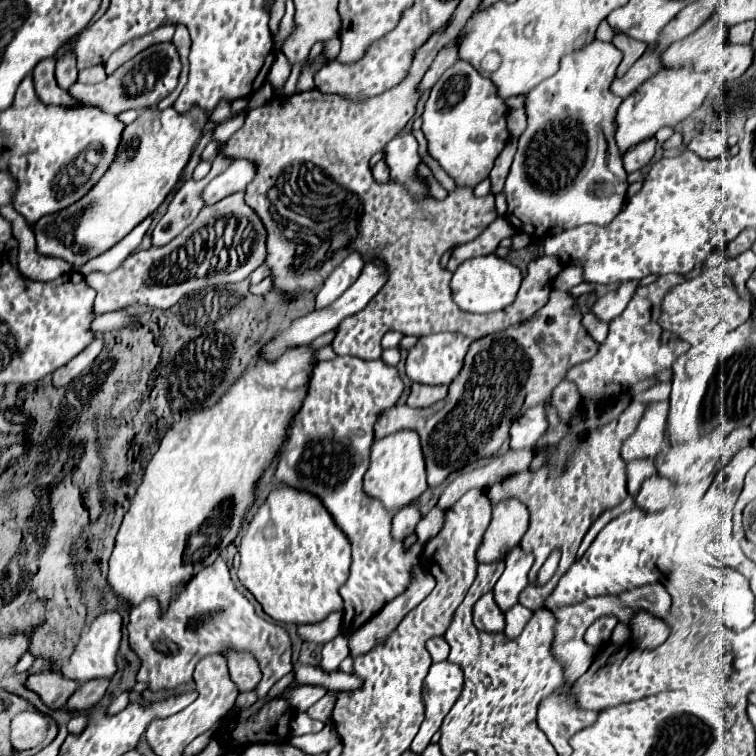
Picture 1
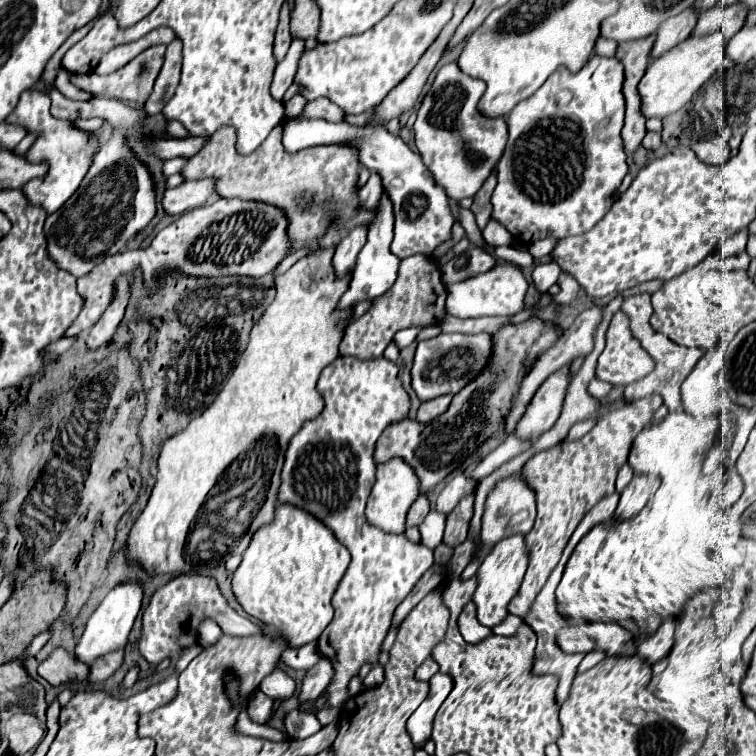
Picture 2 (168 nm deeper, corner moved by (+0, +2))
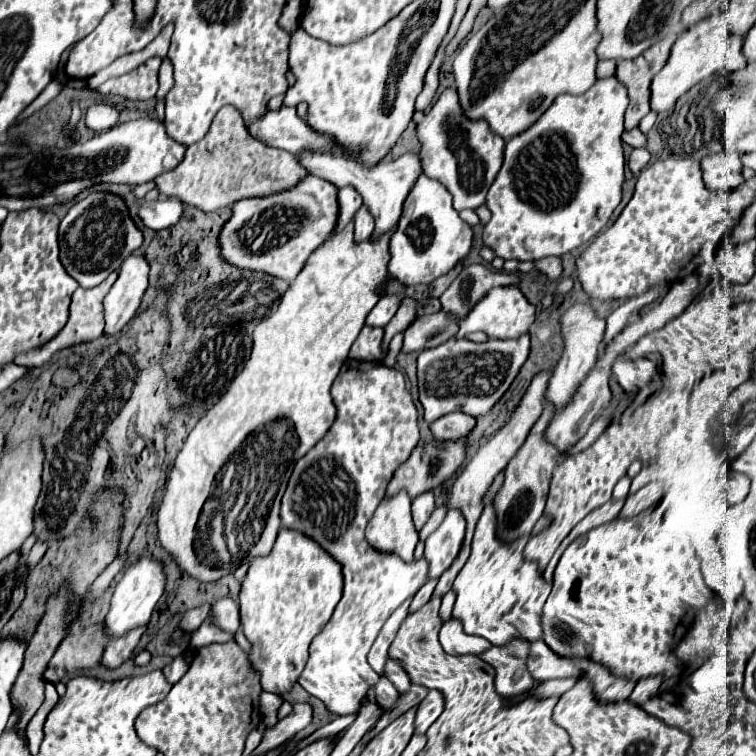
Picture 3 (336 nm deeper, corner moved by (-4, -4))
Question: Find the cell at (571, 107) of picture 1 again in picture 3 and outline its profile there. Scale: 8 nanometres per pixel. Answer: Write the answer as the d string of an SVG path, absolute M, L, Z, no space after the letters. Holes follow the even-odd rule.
M606 77L606 79L596 79L596 83L582 95L560 95L556 97L556 101L542 113L542 117L538 117L536 125L532 125L532 129L526 129L524 133L518 133L518 137L512 137L506 143L504 149L504 163L502 169L498 171L490 191L488 191L488 209L492 211L492 219L486 223L484 227L484 243L488 247L492 247L496 251L498 257L504 259L518 259L518 261L536 261L548 255L564 255L580 245L584 245L586 241L590 241L592 237L596 237L604 225L608 223L612 211L618 207L620 199L622 199L622 183L624 183L624 167L626 167L626 159L624 159L624 151L622 151L622 131L624 131L624 113L628 109L628 89L624 89L624 85L620 85L620 81L616 81L616 77Z

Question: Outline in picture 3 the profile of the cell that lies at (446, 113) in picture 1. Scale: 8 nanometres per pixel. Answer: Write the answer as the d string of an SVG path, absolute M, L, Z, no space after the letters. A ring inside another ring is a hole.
M456 87L444 89L430 111L414 113L414 123L418 141L422 145L420 159L424 175L440 181L450 191L456 211L478 209L484 205L488 189L504 161L506 141L492 133L486 121L472 121L464 109L460 109Z

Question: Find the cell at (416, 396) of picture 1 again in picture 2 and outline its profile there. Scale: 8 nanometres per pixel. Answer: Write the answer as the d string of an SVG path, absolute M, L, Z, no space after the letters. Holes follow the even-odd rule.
M442 395L440 399L432 399L428 403L422 403L418 409L418 421L420 423L430 423L436 417L440 417L448 407L450 407L452 395Z

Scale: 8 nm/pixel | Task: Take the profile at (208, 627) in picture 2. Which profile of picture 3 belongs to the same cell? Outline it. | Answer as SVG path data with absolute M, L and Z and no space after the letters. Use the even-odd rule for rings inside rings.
M218 599L212 605L212 611L208 615L212 619L212 623L216 627L220 627L226 633L236 633L240 627L240 619L238 619L238 605L234 599Z

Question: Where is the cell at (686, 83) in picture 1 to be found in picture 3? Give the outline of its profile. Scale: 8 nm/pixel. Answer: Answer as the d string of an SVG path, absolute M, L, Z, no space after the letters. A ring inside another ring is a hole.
M710 15L710 17L702 19L700 23L696 23L694 27L690 27L686 33L682 33L676 39L676 43L672 45L666 65L652 79L652 87L650 87L652 89L652 99L650 99L652 111L664 113L664 109L672 109L672 105L676 105L676 101L686 91L690 91L696 83L700 83L702 79L714 75L724 68L727 68L727 72L743 69L747 65L742 53L744 37L745 35L730 37L724 15Z

